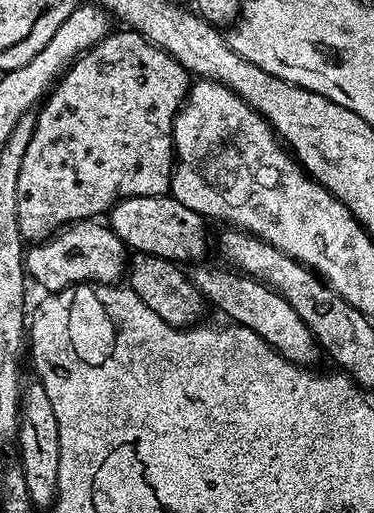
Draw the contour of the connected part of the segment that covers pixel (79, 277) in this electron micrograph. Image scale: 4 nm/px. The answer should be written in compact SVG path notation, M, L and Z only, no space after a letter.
M84 221L70 224L54 237L36 243L26 252L25 271L44 288L47 293L54 293L64 287L77 283L115 283L129 271L129 251L122 241L111 232L110 226L103 227L99 221Z

